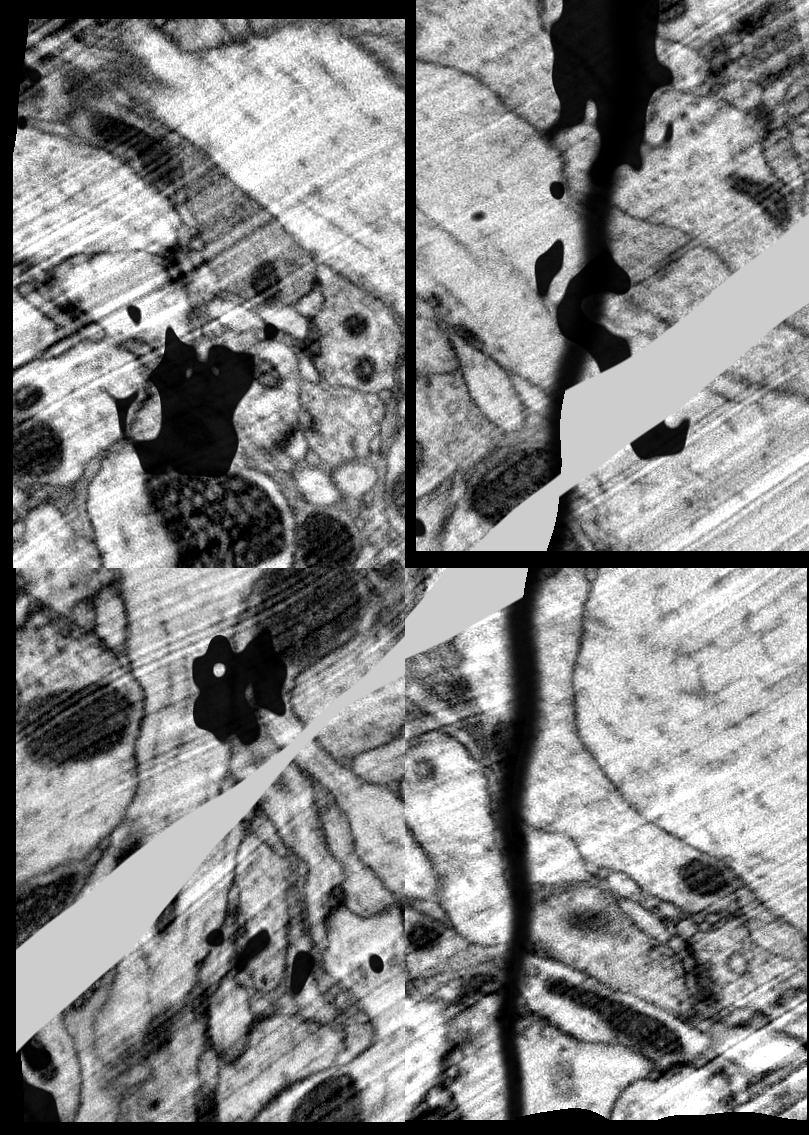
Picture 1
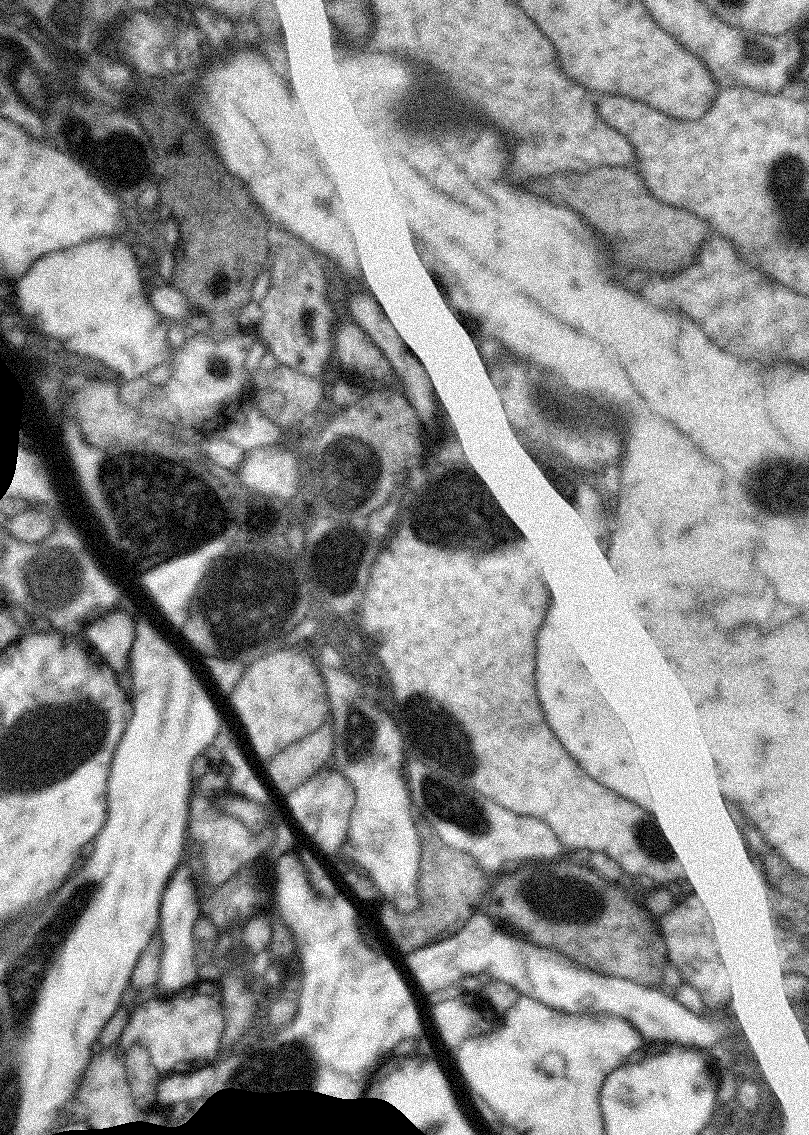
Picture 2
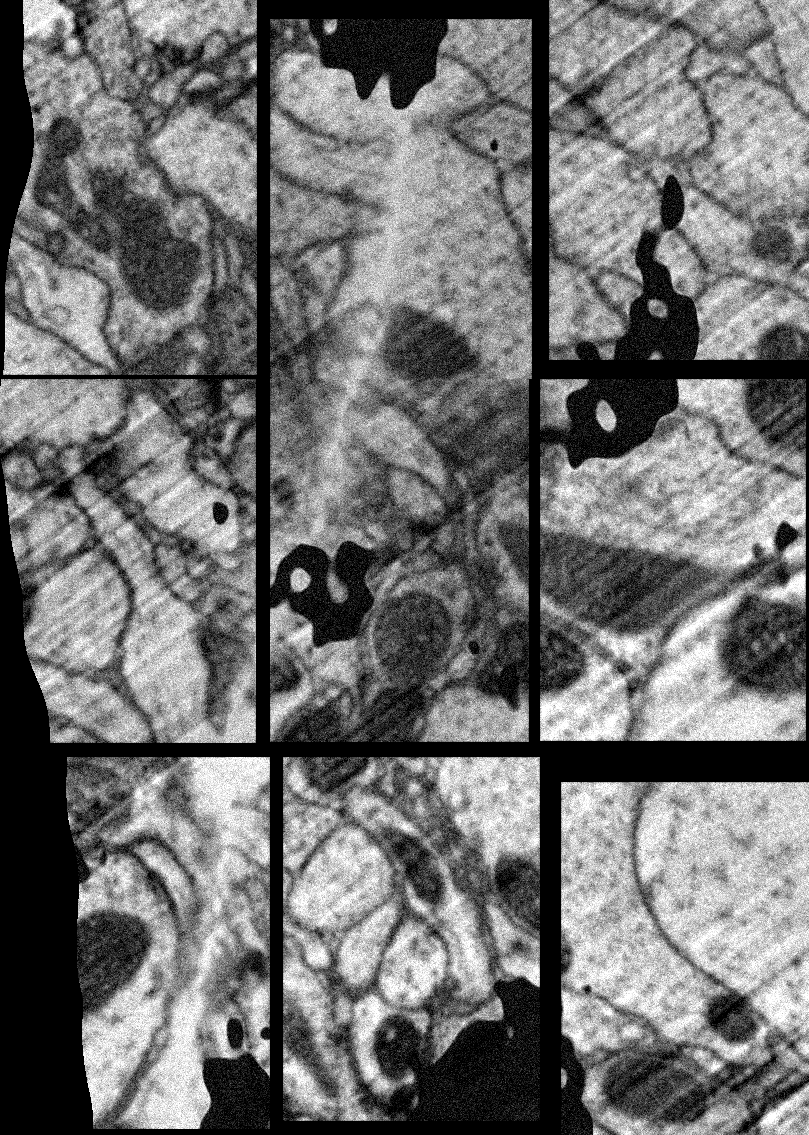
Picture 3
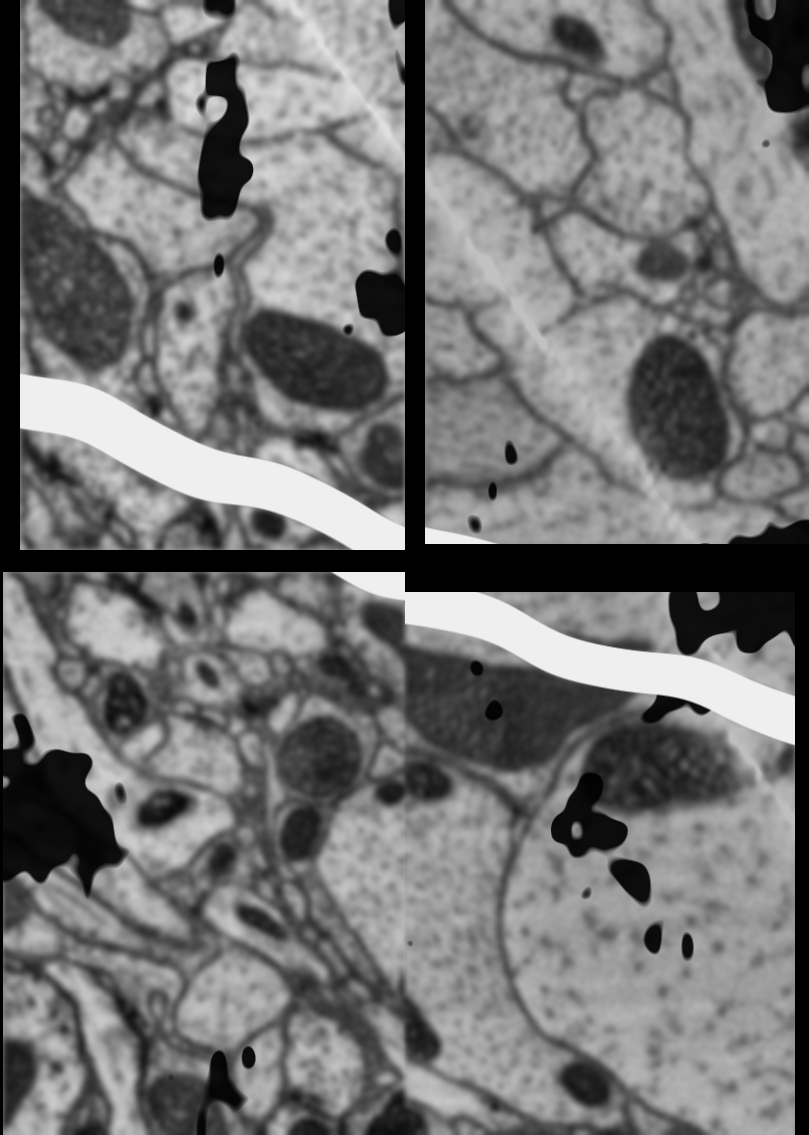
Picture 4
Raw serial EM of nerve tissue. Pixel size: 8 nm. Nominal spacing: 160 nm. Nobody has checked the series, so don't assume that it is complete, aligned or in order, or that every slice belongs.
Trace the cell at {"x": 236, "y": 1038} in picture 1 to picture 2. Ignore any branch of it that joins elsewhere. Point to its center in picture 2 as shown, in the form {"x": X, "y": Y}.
{"x": 180, "y": 909}

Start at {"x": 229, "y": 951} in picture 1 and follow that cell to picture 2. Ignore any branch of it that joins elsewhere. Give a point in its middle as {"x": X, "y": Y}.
{"x": 146, "y": 974}

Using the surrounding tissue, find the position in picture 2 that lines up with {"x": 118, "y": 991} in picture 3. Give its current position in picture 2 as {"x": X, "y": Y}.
{"x": 53, "y": 791}

